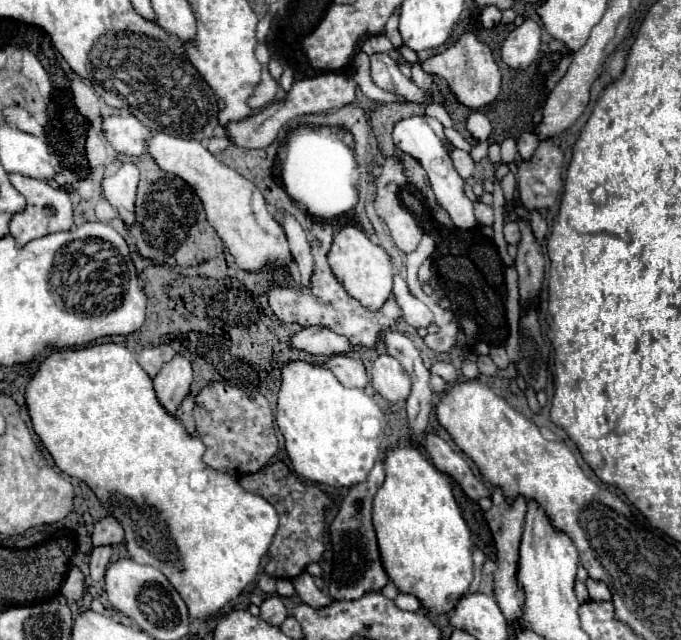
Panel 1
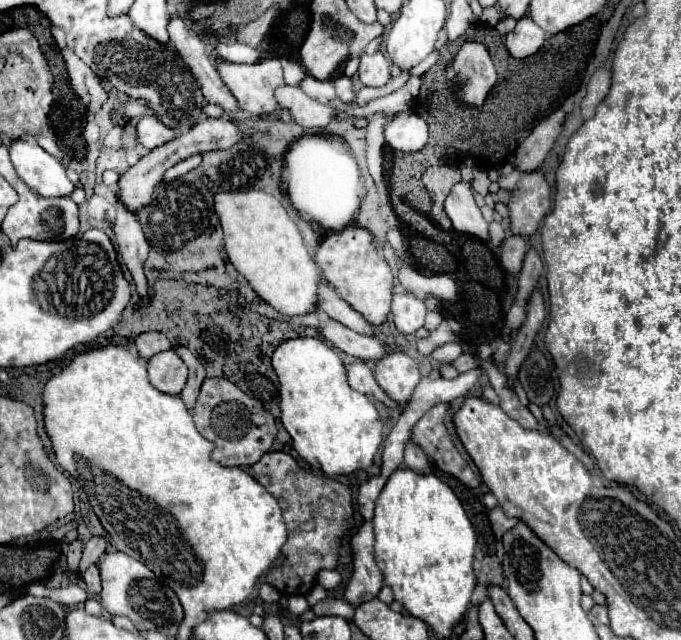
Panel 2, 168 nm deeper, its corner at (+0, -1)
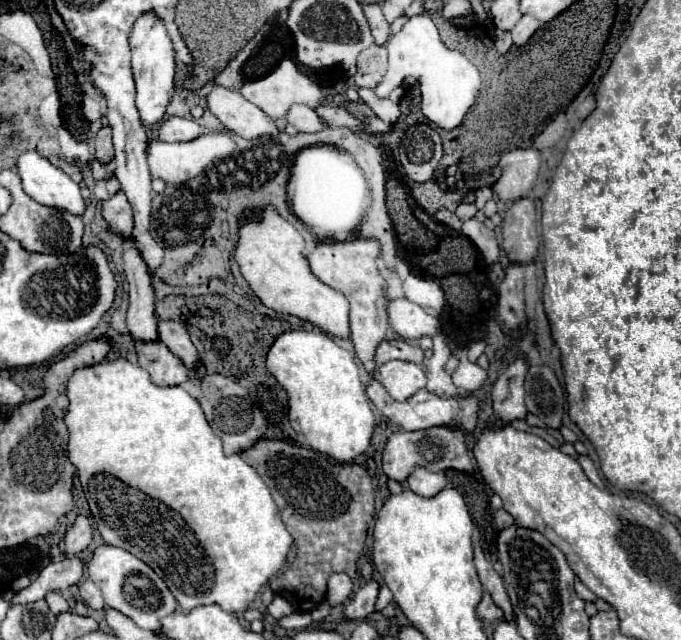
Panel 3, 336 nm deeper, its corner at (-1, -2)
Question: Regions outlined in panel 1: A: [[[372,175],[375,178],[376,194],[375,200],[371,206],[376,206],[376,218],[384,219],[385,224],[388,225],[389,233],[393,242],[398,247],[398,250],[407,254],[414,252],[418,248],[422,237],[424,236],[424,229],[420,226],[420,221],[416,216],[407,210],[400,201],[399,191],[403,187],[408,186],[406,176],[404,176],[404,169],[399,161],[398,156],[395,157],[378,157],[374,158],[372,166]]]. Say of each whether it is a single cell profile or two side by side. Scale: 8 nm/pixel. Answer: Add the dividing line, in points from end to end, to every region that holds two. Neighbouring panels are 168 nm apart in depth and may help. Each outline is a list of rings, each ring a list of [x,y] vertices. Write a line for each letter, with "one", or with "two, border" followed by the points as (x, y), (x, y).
A: one

